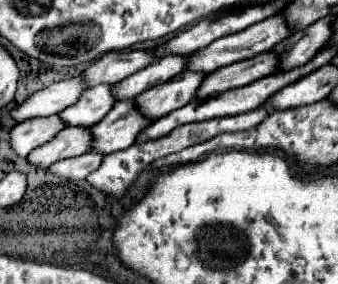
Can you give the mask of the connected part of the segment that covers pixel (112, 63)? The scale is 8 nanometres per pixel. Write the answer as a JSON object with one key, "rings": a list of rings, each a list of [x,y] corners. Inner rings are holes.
{"rings":[[[133,50],[133,52],[109,52],[91,64],[83,76],[89,86],[97,84],[117,84],[129,78],[137,70],[143,70],[153,60],[153,50]]]}

